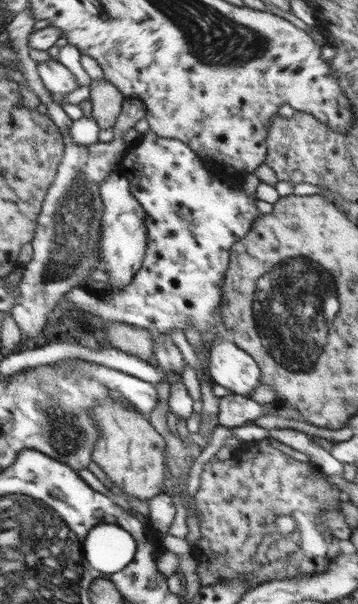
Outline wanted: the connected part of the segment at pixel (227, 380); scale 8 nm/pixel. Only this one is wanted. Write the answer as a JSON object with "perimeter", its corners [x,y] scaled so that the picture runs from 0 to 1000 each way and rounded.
{"perimeter":[[[640,558],[581,565],[581,619],[595,636],[615,636],[651,651],[698,659],[729,637],[726,608],[715,596]]]}

